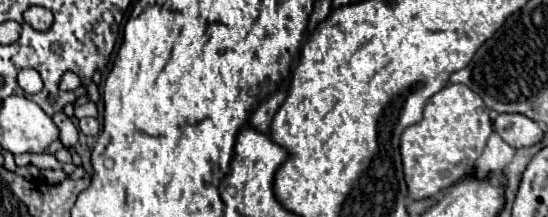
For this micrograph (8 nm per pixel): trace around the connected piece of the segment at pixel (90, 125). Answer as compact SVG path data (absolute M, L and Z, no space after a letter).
M84 117L84 119L80 119L80 131L84 133L84 135L98 135L100 133L100 123L98 123L98 119L94 119L94 117Z

